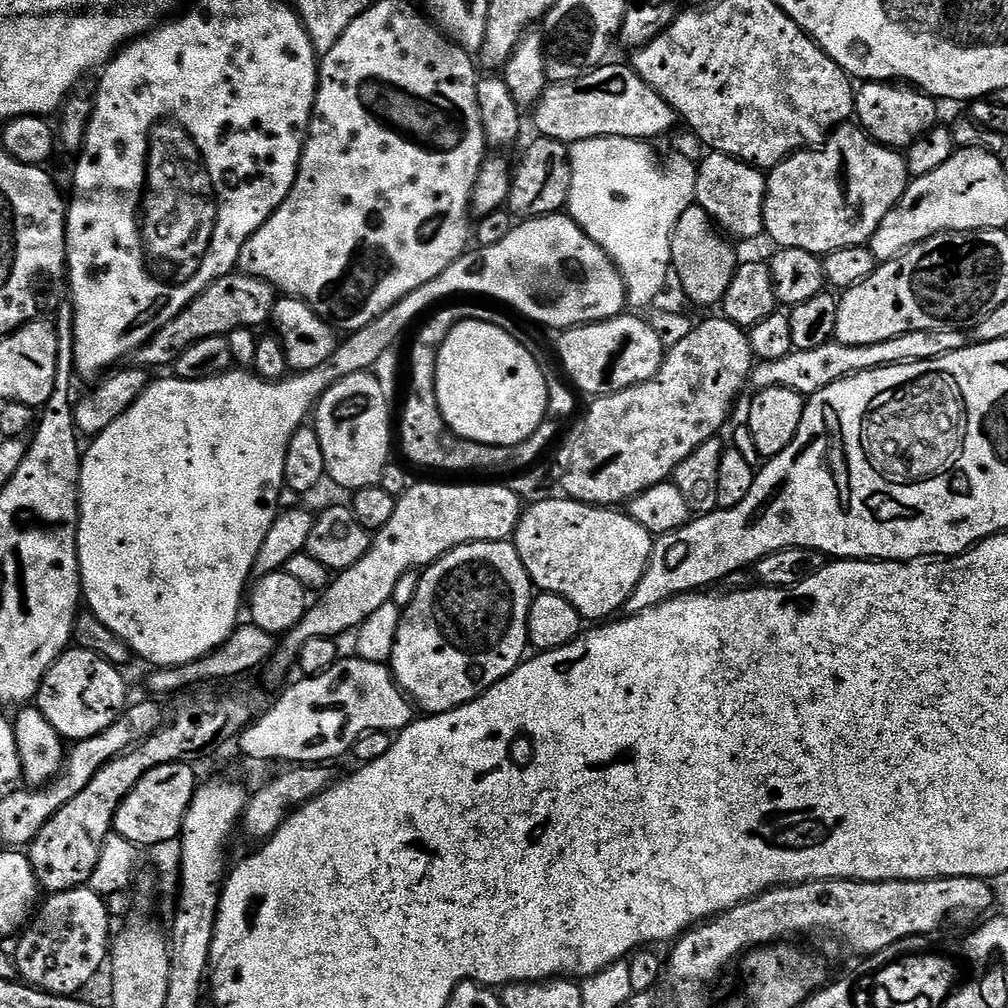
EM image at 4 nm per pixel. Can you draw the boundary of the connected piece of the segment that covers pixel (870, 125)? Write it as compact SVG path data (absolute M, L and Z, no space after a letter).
M864 82L856 92L854 116L859 127L873 140L885 144L887 148L907 150L931 128L937 127L936 104L937 101L933 97L908 86L897 86L892 82Z

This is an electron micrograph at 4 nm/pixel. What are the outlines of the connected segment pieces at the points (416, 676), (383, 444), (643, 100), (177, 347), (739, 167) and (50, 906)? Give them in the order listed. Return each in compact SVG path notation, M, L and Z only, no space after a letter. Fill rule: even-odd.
M508 540L460 544L441 560L428 565L423 569L413 600L403 609L403 619L394 638L390 671L401 692L424 714L448 712L478 699L525 659L524 648L529 647L528 611L533 595L534 585L526 566L522 566L515 543Z
M371 371L343 376L323 392L314 405L314 427L322 445L326 476L353 493L381 483L394 448L394 416L388 413L388 396Z
M605 62L593 72L586 72L569 83L549 85L537 101L534 124L540 136L573 145L579 140L593 140L603 136L617 136L631 140L655 141L655 136L664 136L677 127L678 117L666 101L636 73L635 67Z
M236 270L231 274L218 278L206 286L183 310L179 312L158 334L154 334L142 347L134 353L134 364L137 368L153 370L175 365L176 360L186 350L186 346L194 346L194 342L202 342L202 338L230 335L239 328L260 330L272 319L272 311L276 305L278 293L275 288L264 281L246 276Z
M709 151L699 161L696 170L695 203L702 210L706 210L713 225L727 233L729 237L737 236L740 240L752 240L764 232L765 187L766 176L761 169L743 164L733 156Z
M89 886L53 892L47 899L48 901L44 900L35 909L26 927L19 933L20 941L16 944L16 956L14 952L14 972L23 983L32 988L39 988L41 992L49 992L52 996L72 998L83 993L80 991L95 978L96 971L103 964L105 967L109 959L110 932L108 936L108 908L104 905L106 900Z

